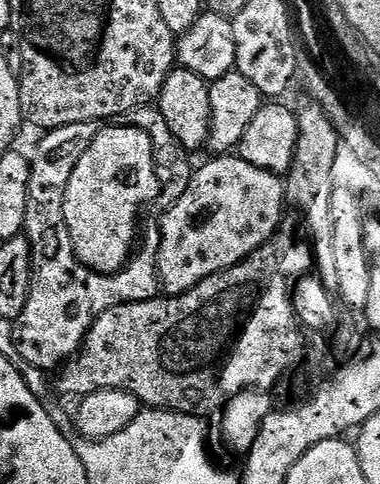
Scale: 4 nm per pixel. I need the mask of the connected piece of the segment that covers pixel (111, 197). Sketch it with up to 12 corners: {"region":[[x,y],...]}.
{"region":[[102,126],[62,213],[75,258],[119,273],[161,193],[145,129]]}

